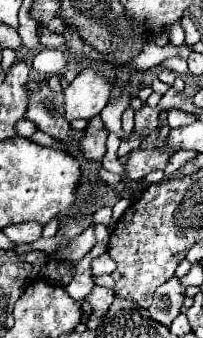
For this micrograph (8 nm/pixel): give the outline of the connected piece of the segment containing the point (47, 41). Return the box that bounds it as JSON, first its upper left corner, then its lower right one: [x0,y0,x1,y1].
[38,23,66,49]

